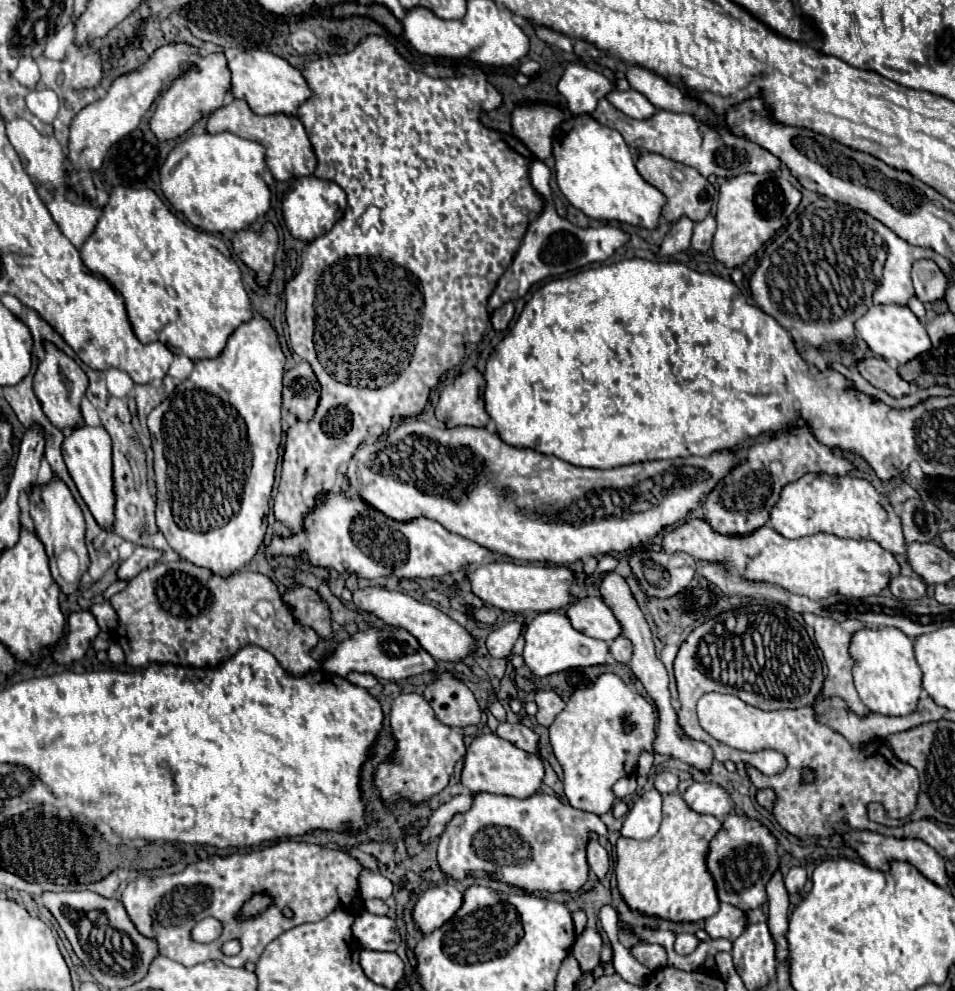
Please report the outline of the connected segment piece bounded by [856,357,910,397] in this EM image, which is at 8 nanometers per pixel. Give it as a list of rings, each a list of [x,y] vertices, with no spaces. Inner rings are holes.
[[[864,357],[856,363],[860,375],[868,379],[874,387],[884,389],[892,397],[902,397],[910,393],[910,383],[900,379],[900,375],[880,357]]]

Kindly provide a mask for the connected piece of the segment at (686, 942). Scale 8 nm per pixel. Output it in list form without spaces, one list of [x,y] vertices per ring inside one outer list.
[[[680,933],[674,943],[674,951],[678,955],[690,955],[700,945],[700,939],[694,933]]]

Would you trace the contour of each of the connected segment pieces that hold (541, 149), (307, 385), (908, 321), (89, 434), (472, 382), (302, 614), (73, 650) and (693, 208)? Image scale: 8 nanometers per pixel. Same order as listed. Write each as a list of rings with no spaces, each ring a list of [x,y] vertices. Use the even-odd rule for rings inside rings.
[[[520,105],[512,111],[512,131],[538,159],[544,161],[552,155],[554,129],[568,117],[566,111],[552,105]]]
[[[306,361],[284,373],[284,407],[298,419],[310,421],[318,407],[320,383]]]
[[[872,305],[854,323],[854,327],[856,335],[864,339],[876,355],[884,359],[896,359],[898,363],[906,363],[908,359],[920,355],[920,351],[928,351],[928,347],[932,347],[932,343],[928,343],[928,333],[924,331],[924,325],[906,305]]]
[[[82,425],[72,431],[70,437],[64,439],[62,445],[62,455],[68,467],[68,473],[72,481],[76,483],[84,503],[88,505],[90,513],[94,515],[96,523],[110,531],[114,523],[114,479],[112,479],[112,441],[110,435],[102,427],[88,427]]]
[[[478,369],[460,373],[454,383],[444,387],[436,407],[436,417],[448,427],[486,427],[490,415],[486,413],[484,403],[484,377]]]
[[[298,585],[296,589],[290,589],[284,595],[284,601],[290,605],[294,617],[306,625],[312,627],[320,637],[330,639],[332,637],[332,625],[330,625],[330,613],[324,603],[320,603],[318,595],[308,589]]]
[[[80,611],[80,613],[72,613],[68,619],[68,639],[64,639],[60,643],[60,647],[64,647],[60,651],[60,647],[54,651],[54,659],[58,663],[72,663],[78,661],[80,657],[84,657],[86,649],[90,647],[90,643],[94,641],[94,637],[98,635],[98,623],[96,617],[90,611]]]
[[[642,151],[638,161],[636,161],[636,169],[638,173],[648,181],[652,183],[654,187],[658,187],[666,197],[668,197],[668,203],[664,205],[662,209],[662,217],[666,221],[676,221],[680,219],[682,215],[690,217],[692,221],[702,221],[710,209],[712,209],[712,203],[714,203],[714,187],[708,183],[706,177],[702,177],[696,169],[692,167],[686,167],[682,163],[676,163],[672,159],[666,159],[658,153],[648,153],[648,151]]]

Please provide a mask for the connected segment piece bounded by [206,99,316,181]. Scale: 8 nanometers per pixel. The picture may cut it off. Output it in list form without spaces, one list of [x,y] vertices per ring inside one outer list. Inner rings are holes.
[[[232,99],[232,103],[216,109],[208,121],[206,121],[206,131],[208,133],[234,133],[238,137],[246,137],[252,141],[258,141],[266,147],[266,165],[274,179],[278,181],[290,181],[296,177],[312,175],[316,169],[316,155],[312,151],[310,139],[304,131],[304,125],[300,123],[298,117],[288,117],[288,115],[256,115],[250,111],[248,103],[244,99]]]

